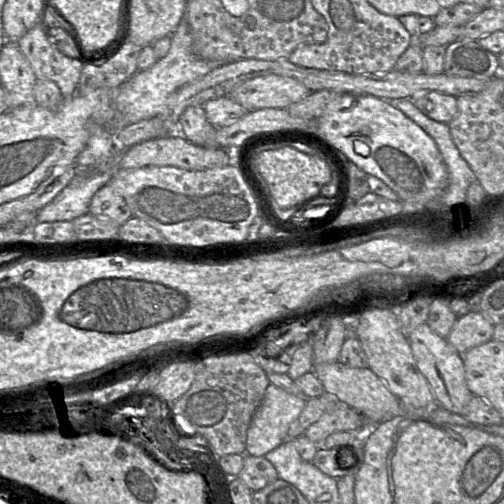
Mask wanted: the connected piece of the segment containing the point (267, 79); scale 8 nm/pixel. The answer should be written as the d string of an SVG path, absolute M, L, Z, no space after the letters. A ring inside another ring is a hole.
M275 74L258 76L236 86L229 97L248 111L284 108L305 99L311 91L300 81Z

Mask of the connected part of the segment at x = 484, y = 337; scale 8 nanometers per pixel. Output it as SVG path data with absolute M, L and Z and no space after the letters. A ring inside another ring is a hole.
M472 312L457 318L447 341L460 354L493 339L495 325L481 312Z

